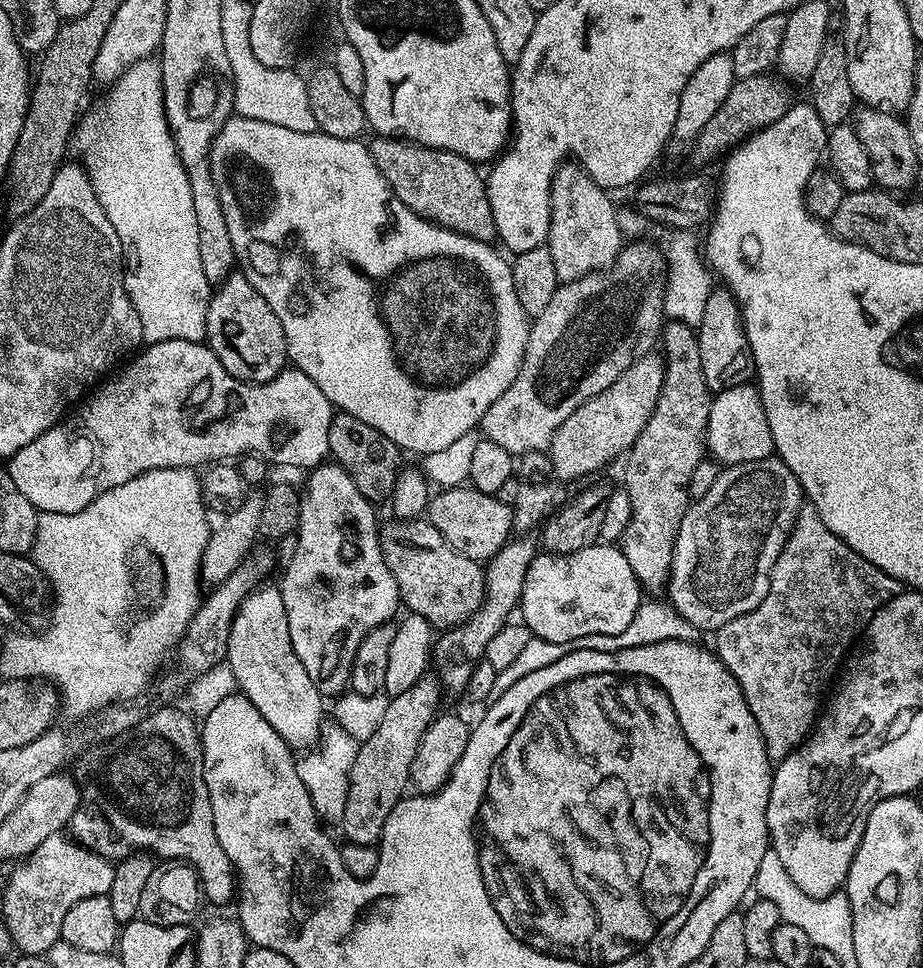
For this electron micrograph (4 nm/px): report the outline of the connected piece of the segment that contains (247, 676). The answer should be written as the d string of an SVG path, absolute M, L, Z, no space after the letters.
M260 586L241 603L230 630L226 662L234 670L237 689L254 702L258 714L278 730L289 746L308 750L319 741L325 727L325 697L306 674L306 666L298 662L290 642L290 626L286 622L286 606L282 606L279 587Z

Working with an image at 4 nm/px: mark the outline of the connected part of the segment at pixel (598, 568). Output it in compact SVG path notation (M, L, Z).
M597 542L565 556L537 555L526 574L518 612L519 615L524 615L524 624L532 631L529 633L535 639L572 646L577 642L587 641L584 640L587 636L603 638L622 634L622 630L630 626L634 614L640 609L642 603L640 595L642 589L634 578L634 570L630 570L630 562L626 562L622 549L612 542Z

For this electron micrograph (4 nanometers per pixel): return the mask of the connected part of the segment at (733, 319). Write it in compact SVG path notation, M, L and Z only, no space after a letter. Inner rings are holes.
M720 286L720 289L717 287L710 292L705 314L696 332L696 341L698 354L702 358L702 374L706 378L706 386L713 394L742 386L753 379L752 351L744 333L744 324L740 320L740 308L727 287Z

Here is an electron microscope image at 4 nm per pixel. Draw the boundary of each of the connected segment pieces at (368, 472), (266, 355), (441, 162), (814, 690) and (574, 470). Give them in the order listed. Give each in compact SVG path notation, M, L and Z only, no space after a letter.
M338 412L333 415L328 448L331 457L347 470L367 500L379 502L391 497L402 470L402 463L400 464L402 450L396 443L390 442L380 431L362 422L361 419Z
M242 274L227 276L209 295L206 343L235 380L245 380L248 384L264 384L273 380L289 363L282 322L278 322L266 298L262 298L262 294L258 294Z
M376 136L370 151L378 170L392 187L392 195L424 220L475 240L497 239L485 177L473 161L441 148L427 148L391 136Z
M801 503L792 533L772 571L766 598L762 598L754 610L726 622L726 626L714 632L714 651L726 670L734 674L746 698L746 706L758 722L769 760L785 760L808 739L808 733L812 731L822 708L820 699L824 696L824 687L831 682L836 667L845 663L850 649L867 628L870 618L874 618L880 607L901 590L900 581L886 574L886 570L878 570L874 562L866 562L862 554L850 550L850 546L846 546L846 542L838 538L826 522L822 522L814 505Z
M649 354L638 357L622 374L622 378L606 386L602 394L582 402L582 406L578 406L578 410L574 410L562 426L558 426L550 445L554 474L559 480L568 482L579 476L588 476L620 455L621 459L631 449L638 434L642 434L663 385L663 355Z

